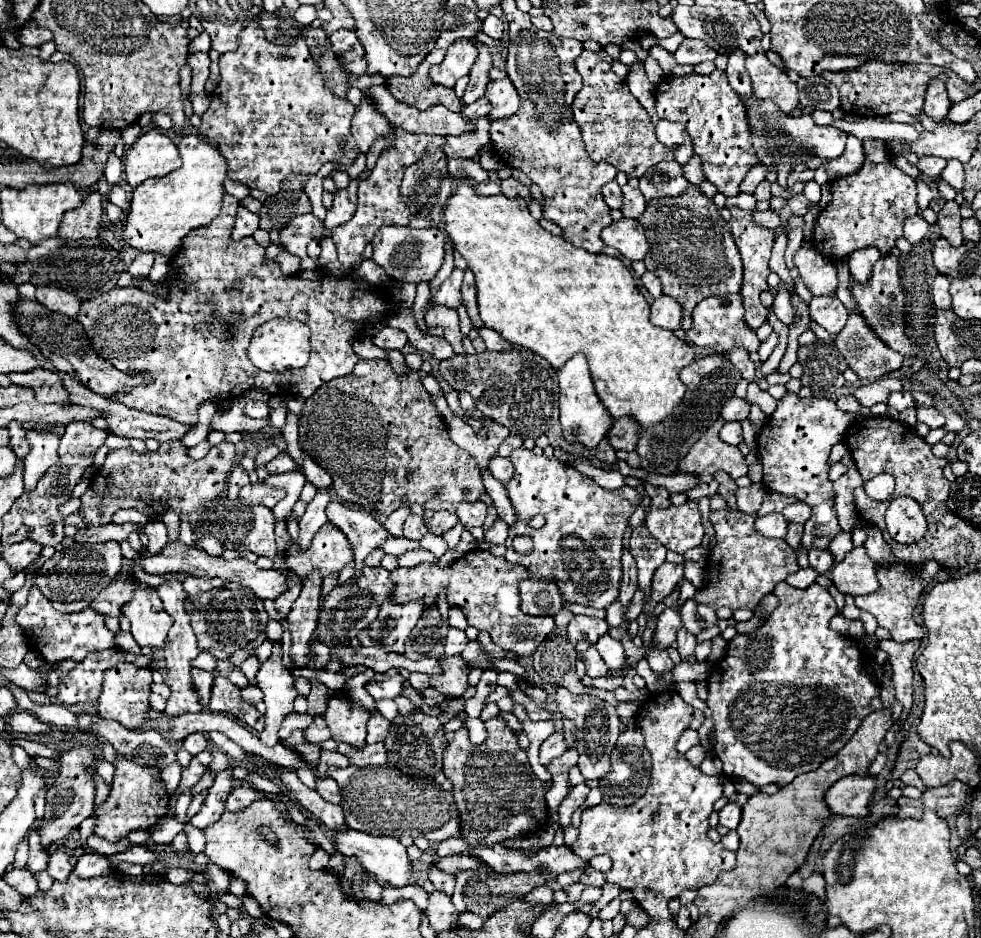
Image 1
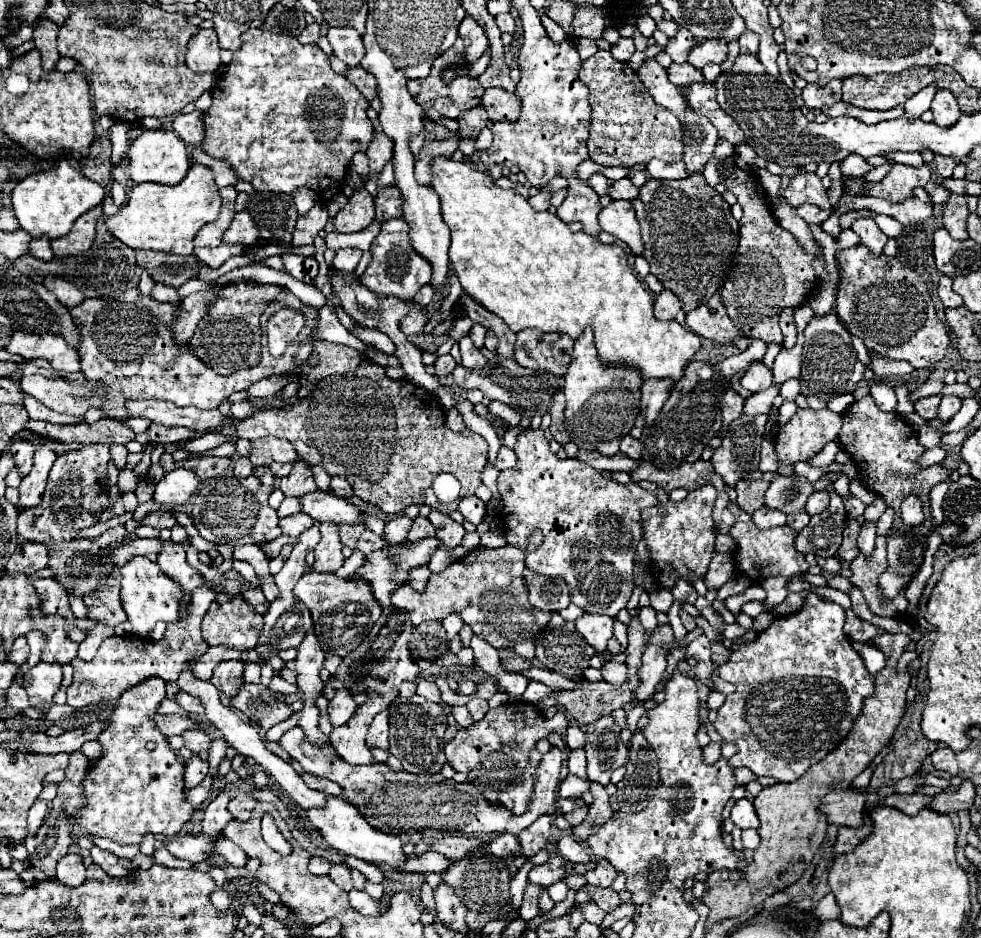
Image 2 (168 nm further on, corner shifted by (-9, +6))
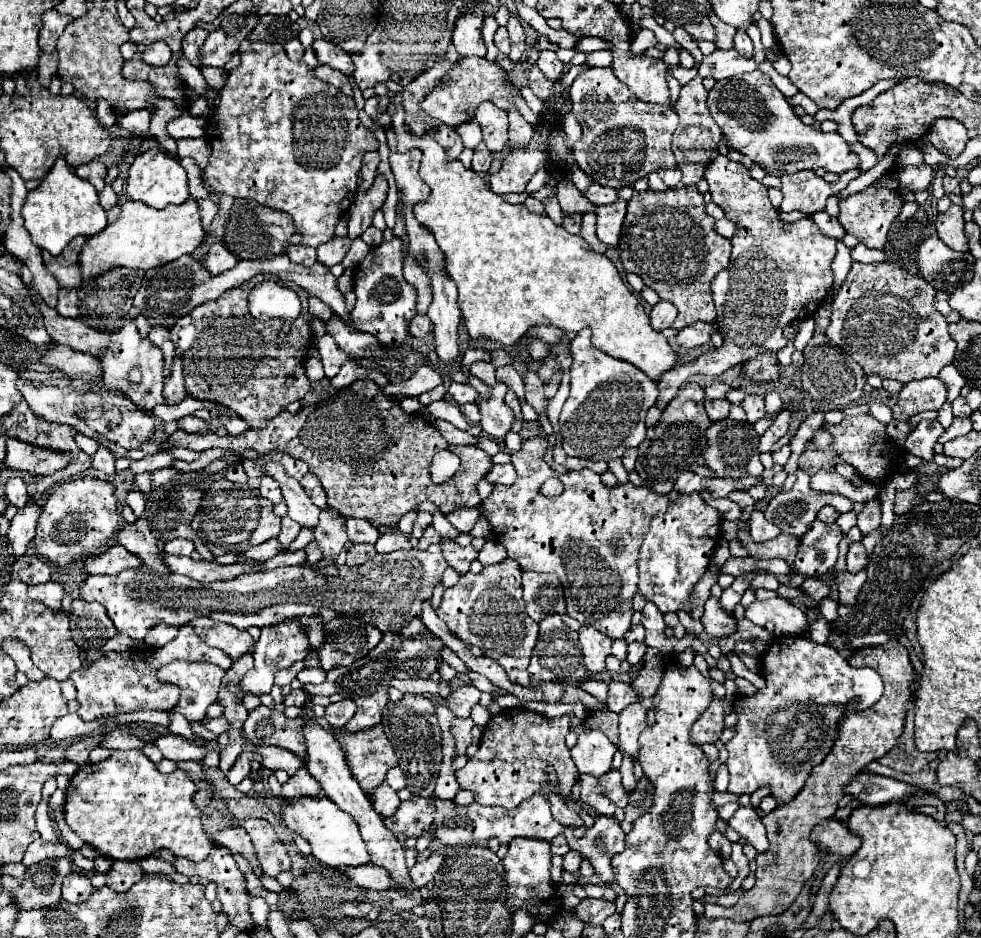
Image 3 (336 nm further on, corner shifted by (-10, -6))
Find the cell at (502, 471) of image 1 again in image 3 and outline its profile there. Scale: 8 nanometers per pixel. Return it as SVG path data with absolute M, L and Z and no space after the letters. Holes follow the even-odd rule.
M493 464L493 468L485 476L491 484L511 484L515 482L515 468L511 464Z

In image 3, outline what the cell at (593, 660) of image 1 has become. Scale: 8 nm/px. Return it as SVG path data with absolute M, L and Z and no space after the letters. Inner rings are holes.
M611 680L609 682L609 696L607 696L607 708L613 712L621 712L625 706L629 706L631 702L635 702L635 690L631 688L631 684L627 682L619 682L619 680Z

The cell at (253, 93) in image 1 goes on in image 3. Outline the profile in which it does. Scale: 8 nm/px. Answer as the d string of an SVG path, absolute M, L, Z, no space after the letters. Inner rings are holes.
M245 40L239 46L239 56L241 64L229 72L227 84L219 90L219 106L207 124L211 156L203 170L205 184L215 192L253 198L263 206L291 214L297 232L303 234L301 244L317 248L333 236L339 216L351 206L363 154L377 150L379 142L361 124L353 98L321 82L305 62L291 62L283 46Z

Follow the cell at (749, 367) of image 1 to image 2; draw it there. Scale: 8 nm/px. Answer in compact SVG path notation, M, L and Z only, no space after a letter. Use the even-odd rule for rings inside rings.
M756 362L750 366L750 370L744 374L744 378L740 380L740 384L750 390L750 392L760 392L760 390L766 390L770 388L772 384L772 372L762 364L762 362Z

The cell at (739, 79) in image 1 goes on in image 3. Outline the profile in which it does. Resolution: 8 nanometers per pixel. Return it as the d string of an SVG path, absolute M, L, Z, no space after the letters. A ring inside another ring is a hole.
M745 32L735 34L735 50L745 58L753 58L753 42Z

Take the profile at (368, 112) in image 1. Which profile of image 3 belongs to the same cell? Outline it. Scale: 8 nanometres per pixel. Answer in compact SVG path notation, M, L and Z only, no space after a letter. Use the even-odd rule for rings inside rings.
M375 174L375 180L369 190L357 192L349 208L349 236L357 238L371 226L371 216L387 198L387 180L381 174Z

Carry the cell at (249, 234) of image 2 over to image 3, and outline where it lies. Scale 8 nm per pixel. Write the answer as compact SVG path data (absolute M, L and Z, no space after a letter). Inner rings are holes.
M215 242L209 252L207 252L207 262L201 262L211 274L219 274L223 270L229 270L233 268L235 264L239 262L239 258L227 250L227 244L225 242Z

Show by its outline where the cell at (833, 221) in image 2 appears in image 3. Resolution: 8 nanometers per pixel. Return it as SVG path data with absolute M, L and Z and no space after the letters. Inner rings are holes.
M719 154L711 166L707 166L705 180L709 182L713 202L717 194L717 204L725 210L725 216L737 224L737 232L731 238L731 262L711 284L717 308L717 326L725 344L693 362L679 364L677 370L669 370L657 384L659 398L655 406L659 410L667 408L681 384L693 374L719 376L727 368L763 352L783 350L787 344L783 328L795 320L813 316L833 286L831 260L837 252L837 240L819 234L819 228L811 218L791 224L791 230L779 230L779 226L775 226L777 210L767 198L767 188L751 178L749 170L741 162L733 162L727 156Z

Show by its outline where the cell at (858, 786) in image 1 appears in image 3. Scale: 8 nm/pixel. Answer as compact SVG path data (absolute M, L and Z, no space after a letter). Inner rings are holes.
M827 818L827 820L819 822L811 830L811 840L817 842L819 846L829 848L831 852L835 852L843 858L851 856L861 846L861 838L857 834L853 834L847 828L847 824L837 818Z

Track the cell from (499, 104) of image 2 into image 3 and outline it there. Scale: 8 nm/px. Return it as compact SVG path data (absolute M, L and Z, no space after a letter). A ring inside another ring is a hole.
M483 102L475 110L475 120L481 124L483 142L491 152L499 152L509 144L509 122L505 110L491 102Z

